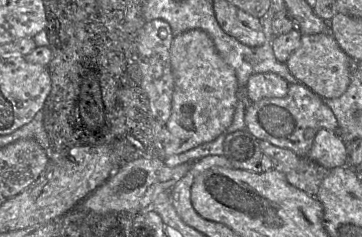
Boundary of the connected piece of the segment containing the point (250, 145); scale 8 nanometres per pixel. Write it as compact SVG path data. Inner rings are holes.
M247 129L228 134L223 142L223 155L234 169L263 173L272 169L270 158L265 155L256 139Z

